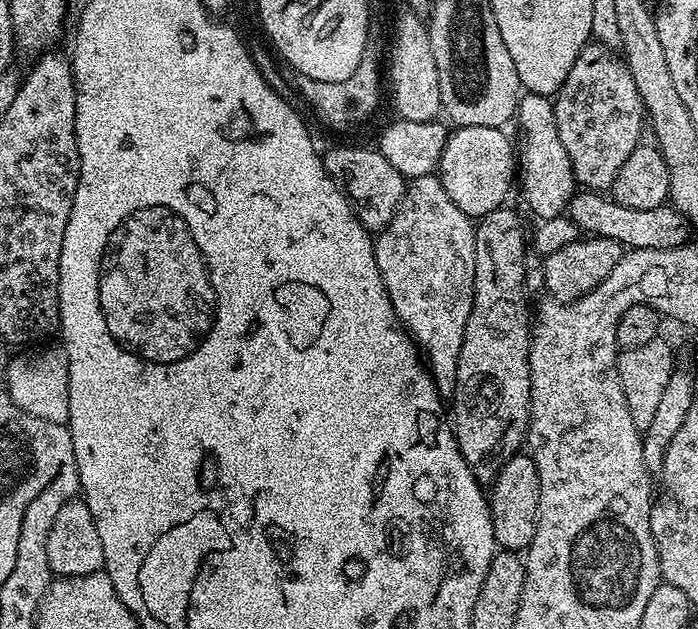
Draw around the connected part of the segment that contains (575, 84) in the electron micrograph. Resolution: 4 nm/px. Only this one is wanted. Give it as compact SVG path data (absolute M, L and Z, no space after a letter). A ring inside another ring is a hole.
M589 42L578 54L574 66L570 66L570 74L566 74L566 82L556 92L556 125L558 138L562 138L562 146L566 146L566 154L570 154L570 166L574 170L577 181L604 180L611 182L622 170L622 162L634 154L634 150L642 143L643 132L646 132L646 113L644 100L638 94L638 86L634 86L634 78L628 69L628 63L619 55L616 56L611 47L599 42Z

